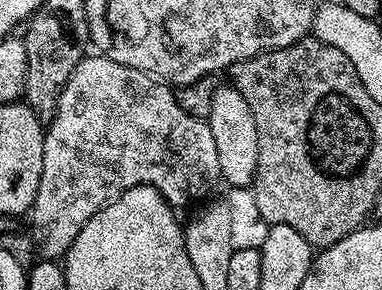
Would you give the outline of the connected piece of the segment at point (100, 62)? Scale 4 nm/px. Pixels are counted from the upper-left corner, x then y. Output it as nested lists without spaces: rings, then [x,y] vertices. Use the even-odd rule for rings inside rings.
[[[87,55],[83,57],[80,64],[76,67],[76,71],[72,71],[72,75],[60,95],[60,103],[58,104],[56,115],[48,122],[48,128],[45,130],[44,171],[40,171],[40,187],[36,191],[34,205],[28,214],[30,238],[34,240],[35,250],[37,250],[43,258],[65,258],[66,252],[72,247],[72,243],[76,243],[76,235],[80,235],[80,231],[84,231],[84,223],[88,223],[88,219],[92,219],[92,215],[99,213],[109,201],[115,201],[121,193],[128,191],[132,187],[136,187],[137,185],[150,185],[153,189],[158,190],[158,194],[160,194],[169,205],[179,207],[178,205],[186,205],[189,201],[194,201],[193,203],[201,202],[203,198],[207,196],[205,193],[208,192],[214,184],[219,184],[220,174],[218,168],[220,167],[220,159],[214,161],[216,143],[214,140],[210,141],[212,131],[206,133],[206,129],[202,129],[202,123],[198,125],[200,120],[203,119],[201,117],[195,117],[190,121],[192,114],[189,114],[188,111],[184,111],[183,107],[180,107],[180,103],[174,105],[175,101],[177,101],[175,90],[172,89],[166,93],[166,90],[171,87],[167,84],[163,89],[158,89],[158,83],[154,85],[158,78],[153,77],[152,80],[146,81],[149,75],[149,73],[145,73],[144,71],[136,71],[136,67],[128,67],[124,63],[116,63],[112,59],[101,55]]]

